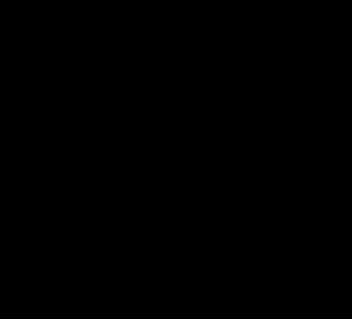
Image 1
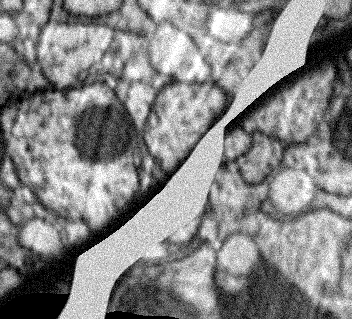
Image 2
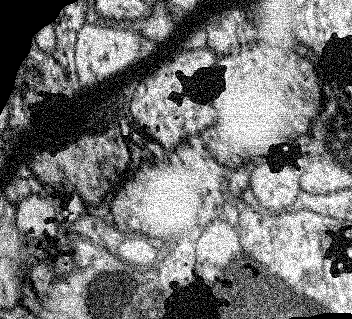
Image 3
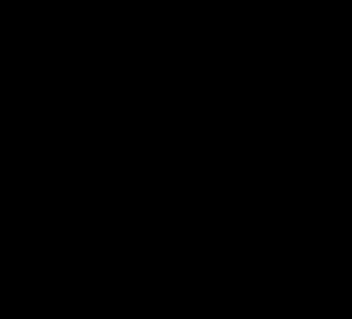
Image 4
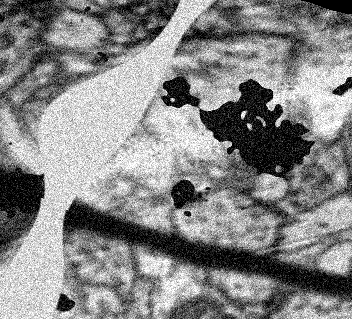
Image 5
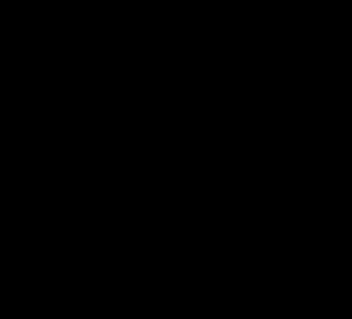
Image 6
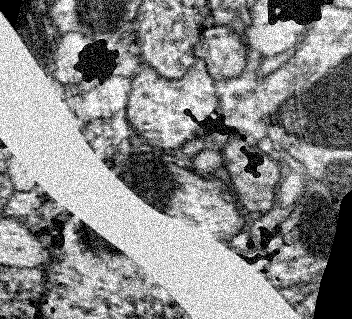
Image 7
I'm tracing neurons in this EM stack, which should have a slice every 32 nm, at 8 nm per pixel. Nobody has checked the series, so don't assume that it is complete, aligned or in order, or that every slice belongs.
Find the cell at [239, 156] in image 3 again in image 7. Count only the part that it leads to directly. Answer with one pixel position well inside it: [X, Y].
[225, 56]

